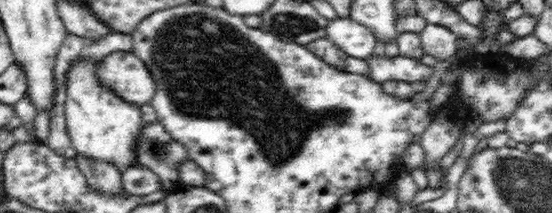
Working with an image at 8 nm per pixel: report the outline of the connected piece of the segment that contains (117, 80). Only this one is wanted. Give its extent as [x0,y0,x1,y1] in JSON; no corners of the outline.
[98,51,157,107]

